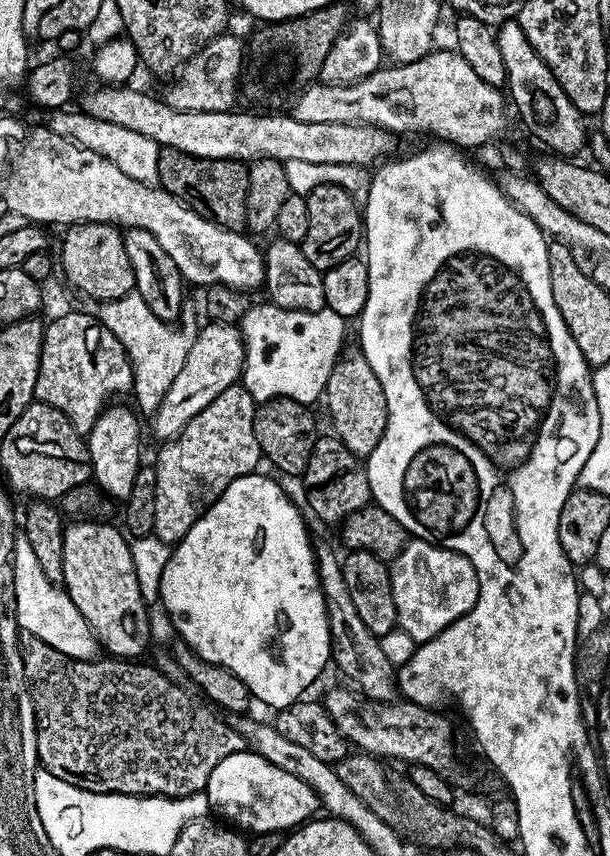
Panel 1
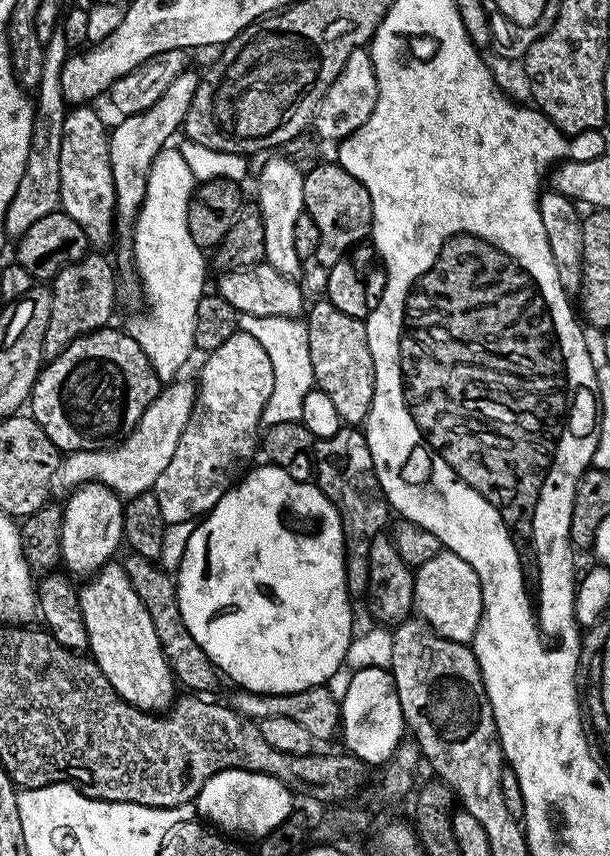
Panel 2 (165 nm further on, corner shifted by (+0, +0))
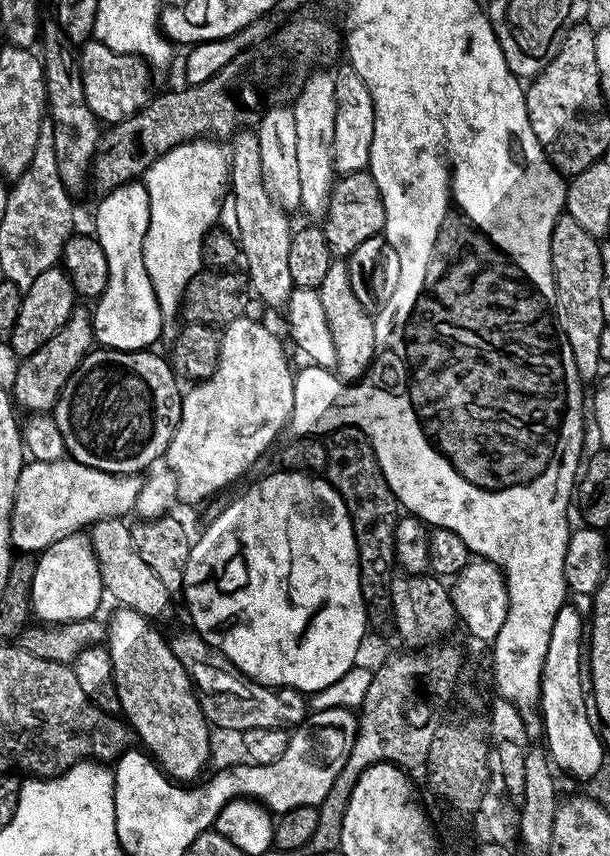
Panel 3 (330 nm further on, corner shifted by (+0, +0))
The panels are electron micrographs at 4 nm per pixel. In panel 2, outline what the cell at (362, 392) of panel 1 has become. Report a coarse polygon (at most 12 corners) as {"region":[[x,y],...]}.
{"region":[[326,298],[307,309],[315,387],[348,426],[367,420],[367,323]]}

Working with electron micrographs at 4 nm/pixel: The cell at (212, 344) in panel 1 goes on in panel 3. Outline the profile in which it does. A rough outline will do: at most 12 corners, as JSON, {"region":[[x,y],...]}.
{"region":[[77,460],[18,474],[12,547],[39,554],[106,518],[124,518],[139,475]]}

